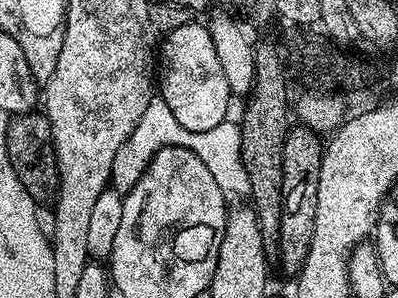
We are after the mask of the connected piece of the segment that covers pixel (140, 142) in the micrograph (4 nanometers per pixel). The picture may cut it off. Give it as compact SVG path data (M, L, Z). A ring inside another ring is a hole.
M154 97L151 105L147 105L147 113L143 113L139 125L135 125L135 133L131 133L131 137L119 149L113 162L112 186L122 193L127 193L145 172L145 164L151 158L150 153L156 151L158 146L166 141L171 141L174 147L189 147L193 150L203 161L203 165L211 169L211 177L215 177L215 185L219 185L219 189L224 191L226 196L248 196L249 182L241 160L240 126L236 122L226 121L213 129L207 129L206 132L185 131L178 126L171 109L160 97Z

